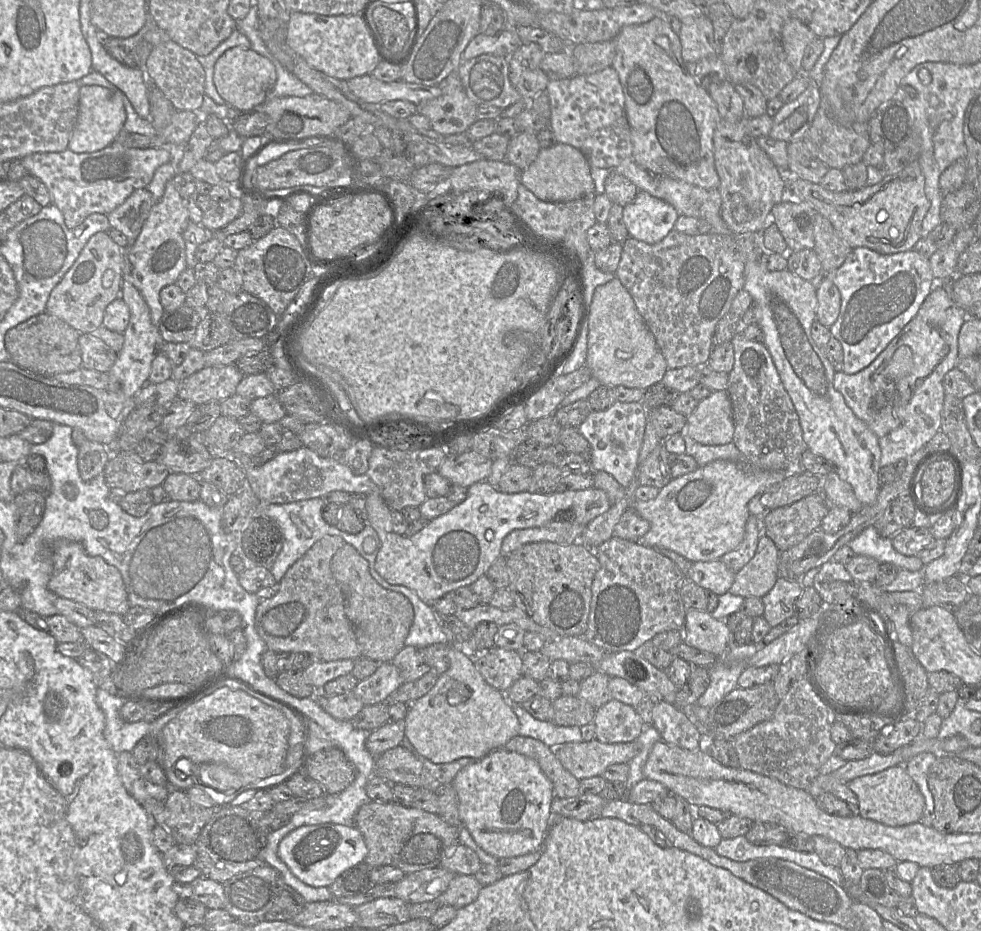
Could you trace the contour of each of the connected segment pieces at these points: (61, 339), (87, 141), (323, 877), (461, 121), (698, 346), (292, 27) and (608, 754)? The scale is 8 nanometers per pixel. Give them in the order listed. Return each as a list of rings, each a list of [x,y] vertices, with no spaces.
[[[43,312],[20,323],[5,334],[5,348],[10,360],[20,368],[45,377],[68,373],[82,367],[79,347],[81,333],[61,319]]]
[[[85,85],[80,88],[79,114],[72,132],[68,149],[75,153],[91,153],[109,146],[123,133],[126,111],[123,93],[118,89],[109,89],[97,85]]]
[[[335,823],[302,826],[286,835],[278,846],[280,859],[295,876],[314,887],[329,887],[346,869],[365,860],[368,849],[355,826]]]
[[[458,69],[448,75],[444,80],[442,80],[438,84],[438,87],[441,89],[441,95],[436,98],[425,100],[417,104],[417,113],[427,117],[431,123],[432,129],[441,136],[466,132],[468,128],[476,121],[476,113],[478,106],[467,96],[466,91],[459,78]]]
[[[672,229],[655,244],[629,236],[622,245],[622,256],[615,275],[632,296],[639,313],[653,333],[668,369],[707,365],[716,326],[730,312],[732,301],[743,289],[745,282],[744,253],[734,237],[710,233],[690,236]]]
[[[292,11],[286,26],[286,44],[311,67],[344,81],[370,74],[380,61],[362,12],[326,16]]]
[[[597,739],[588,742],[565,743],[549,747],[562,766],[578,780],[601,776],[613,764],[628,763],[639,753],[638,743],[601,743]]]

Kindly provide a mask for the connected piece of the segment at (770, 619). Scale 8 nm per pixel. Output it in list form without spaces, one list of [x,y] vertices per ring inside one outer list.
[[[779,576],[773,588],[761,598],[764,604],[764,618],[770,627],[794,615],[794,603],[803,590],[799,581]]]

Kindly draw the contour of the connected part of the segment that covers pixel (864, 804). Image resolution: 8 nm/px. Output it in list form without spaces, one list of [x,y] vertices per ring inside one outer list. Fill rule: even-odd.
[[[893,766],[884,771],[857,777],[847,783],[858,799],[856,813],[861,817],[888,826],[904,826],[919,822],[925,808],[925,799],[917,784],[904,768]]]

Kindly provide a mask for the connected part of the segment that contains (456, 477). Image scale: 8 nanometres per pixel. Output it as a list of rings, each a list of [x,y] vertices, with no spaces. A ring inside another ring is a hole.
[[[469,450],[459,455],[447,455],[437,471],[451,484],[468,488],[477,482],[487,480],[492,464],[491,459]]]

